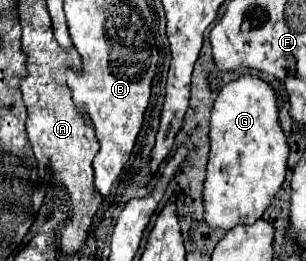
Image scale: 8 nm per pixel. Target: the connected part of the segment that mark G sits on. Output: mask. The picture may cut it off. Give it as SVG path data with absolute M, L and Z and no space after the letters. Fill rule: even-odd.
M240 76L226 84L210 114L210 158L204 180L204 220L212 230L228 232L236 224L254 224L280 190L286 176L288 142L278 124L276 92L258 76Z

